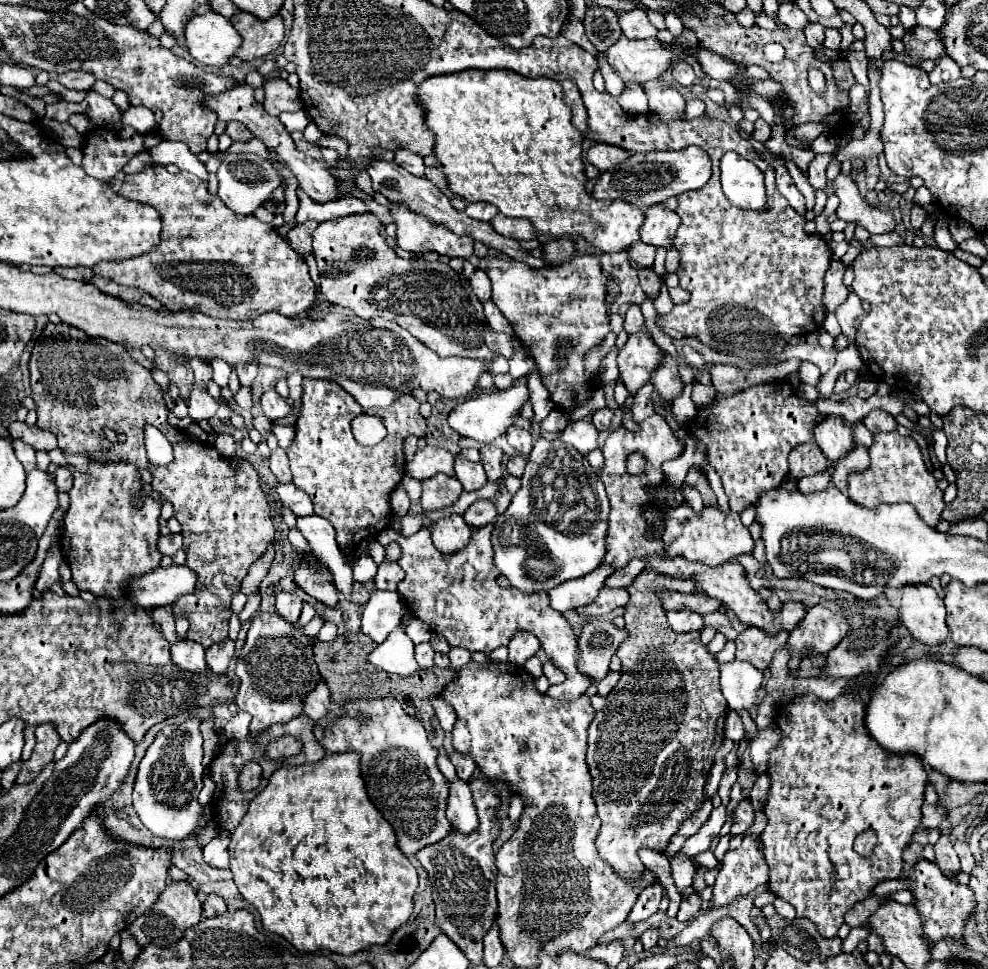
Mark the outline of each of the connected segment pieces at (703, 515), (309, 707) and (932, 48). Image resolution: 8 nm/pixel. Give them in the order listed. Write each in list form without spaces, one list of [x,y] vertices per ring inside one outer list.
[[[684,502],[678,508],[672,508],[664,514],[666,532],[662,538],[664,556],[676,558],[684,556],[690,562],[702,562],[706,566],[720,566],[734,556],[748,554],[754,548],[754,540],[748,528],[740,522],[740,516],[732,516],[732,512],[724,514],[718,508],[704,508],[700,514],[694,514],[692,508]]]
[[[321,681],[302,702],[304,706],[304,714],[310,716],[314,722],[322,720],[326,714],[328,714],[328,708],[330,708],[330,692],[328,692],[328,686]]]
[[[914,26],[904,34],[902,42],[906,46],[902,54],[894,52],[894,50],[884,52],[884,56],[880,60],[870,60],[868,68],[876,70],[876,68],[880,68],[880,64],[884,60],[890,60],[890,58],[898,58],[908,66],[920,66],[924,60],[938,60],[944,54],[944,44],[942,44],[940,32],[932,30],[932,28]]]

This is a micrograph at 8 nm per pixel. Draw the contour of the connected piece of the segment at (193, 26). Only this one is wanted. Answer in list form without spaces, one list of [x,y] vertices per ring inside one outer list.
[[[206,12],[186,22],[184,30],[188,54],[206,66],[224,66],[240,46],[240,36],[232,28],[230,20]]]

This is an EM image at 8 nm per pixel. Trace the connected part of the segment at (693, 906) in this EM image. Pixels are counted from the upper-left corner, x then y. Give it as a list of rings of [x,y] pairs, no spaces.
[[[690,894],[688,898],[684,898],[682,900],[682,904],[680,904],[680,910],[678,910],[678,920],[680,922],[688,922],[688,920],[692,920],[694,916],[698,916],[700,914],[700,902],[702,902],[702,898],[700,898],[700,894]]]

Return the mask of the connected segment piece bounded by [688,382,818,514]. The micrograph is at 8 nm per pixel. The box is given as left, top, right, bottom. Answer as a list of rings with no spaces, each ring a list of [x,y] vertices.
[[[776,382],[776,384],[752,386],[742,392],[732,394],[732,396],[724,396],[724,398],[716,396],[708,406],[698,408],[696,416],[688,424],[688,430],[694,438],[698,438],[706,446],[708,462],[718,472],[718,476],[722,480],[730,510],[736,514],[742,514],[746,508],[756,504],[756,496],[760,496],[760,492],[778,488],[786,480],[788,454],[796,446],[810,440],[812,422],[816,416],[818,416],[818,410],[816,410],[814,402],[798,396],[798,392],[792,384]]]

